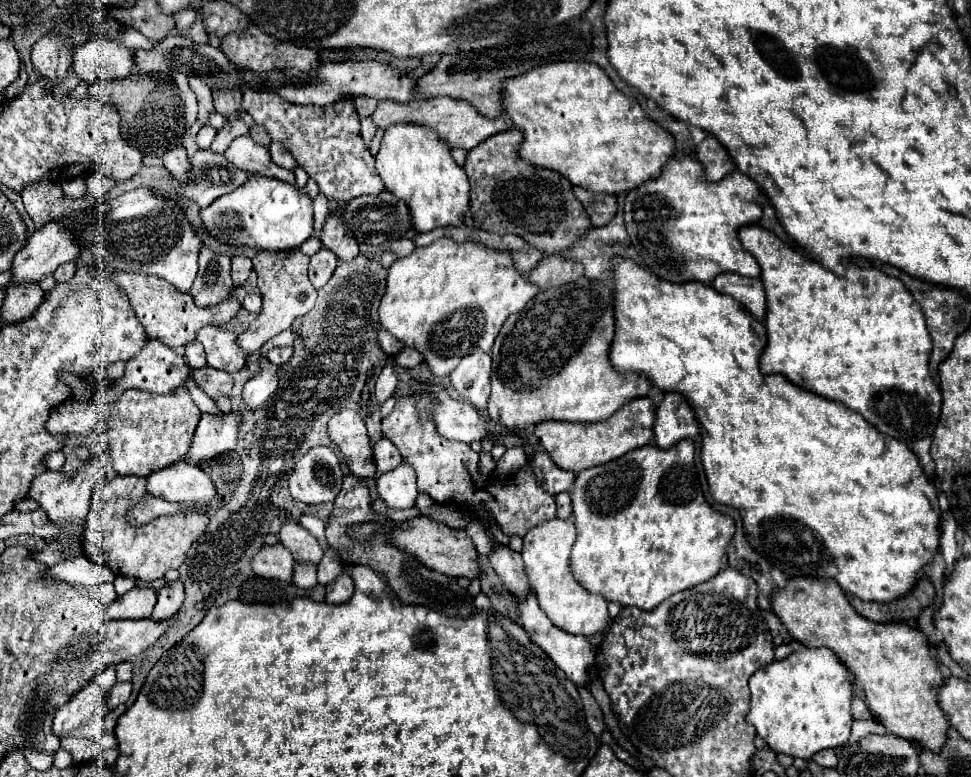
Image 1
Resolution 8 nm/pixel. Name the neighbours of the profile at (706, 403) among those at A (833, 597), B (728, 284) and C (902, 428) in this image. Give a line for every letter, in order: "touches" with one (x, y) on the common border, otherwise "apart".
A: touches (823, 579)
B: touches (737, 301)
C: touches (820, 395)

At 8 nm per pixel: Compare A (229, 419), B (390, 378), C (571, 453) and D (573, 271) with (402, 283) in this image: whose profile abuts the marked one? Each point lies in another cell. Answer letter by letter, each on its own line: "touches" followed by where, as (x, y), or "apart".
A: apart
B: apart
C: apart
D: touches (536, 284)

